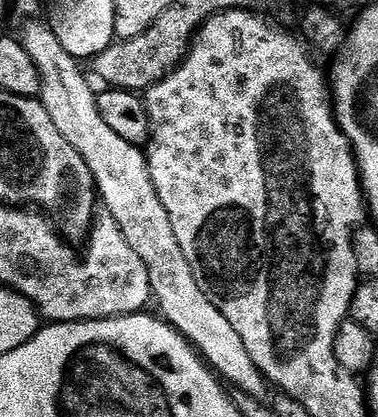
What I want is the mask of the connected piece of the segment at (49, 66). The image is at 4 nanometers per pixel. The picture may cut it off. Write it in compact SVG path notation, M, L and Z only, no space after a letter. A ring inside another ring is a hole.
M39 21L28 22L31 24L21 34L21 42L39 71L42 105L49 117L53 117L53 125L61 129L61 137L65 137L65 141L69 141L69 145L85 157L85 165L89 165L95 178L98 198L102 206L103 203L107 206L104 207L106 214L117 221L129 245L137 249L137 257L145 261L145 269L149 269L151 293L154 302L159 302L158 310L162 318L191 342L220 380L240 387L238 390L242 394L266 400L269 390L266 377L257 365L253 365L253 357L249 357L245 341L241 341L237 329L229 325L225 313L221 313L221 309L217 309L217 305L201 293L201 285L197 285L197 277L193 277L193 269L185 253L181 253L177 233L173 233L173 221L169 221L169 213L165 213L165 205L161 205L161 197L157 197L157 189L149 177L146 154L136 144L125 141L125 137L117 137L117 133L105 125L105 117L101 117L97 109L96 92L91 92L79 68L82 67L80 60L65 53L61 41L57 41L46 22L35 22Z

